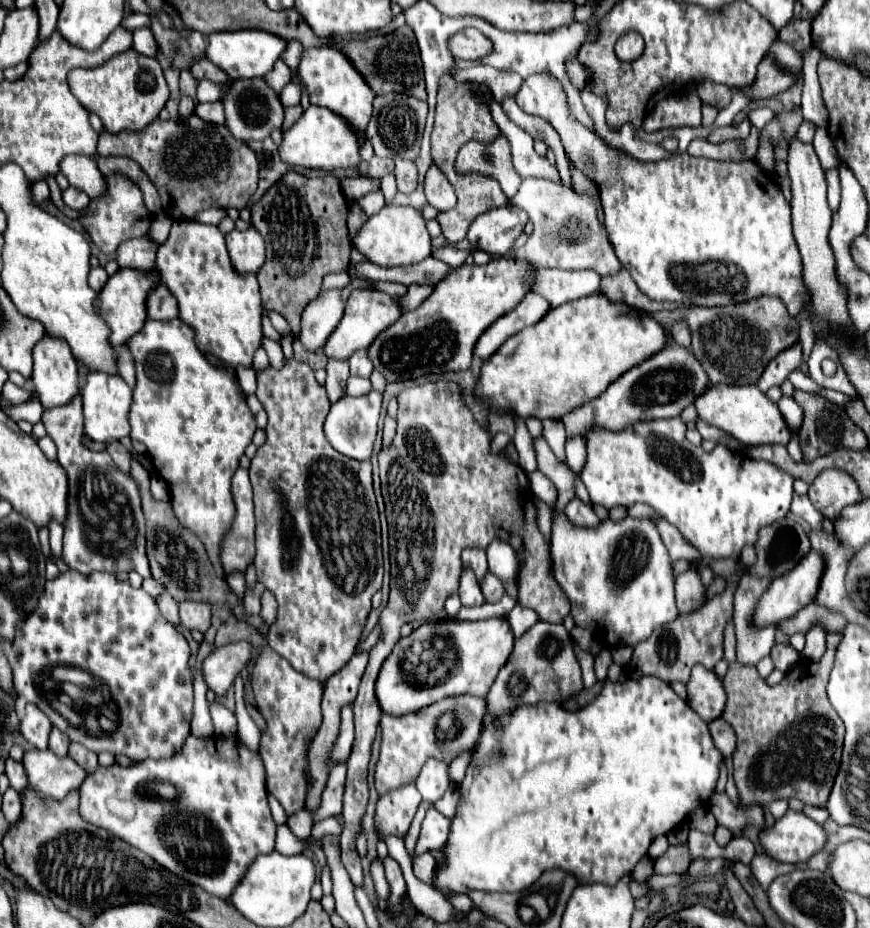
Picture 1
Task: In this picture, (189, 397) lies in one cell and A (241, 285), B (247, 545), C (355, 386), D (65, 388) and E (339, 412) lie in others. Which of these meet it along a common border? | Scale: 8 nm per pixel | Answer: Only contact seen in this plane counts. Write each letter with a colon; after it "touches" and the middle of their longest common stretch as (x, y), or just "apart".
A: touches (193, 334)
B: touches (230, 525)
C: apart
D: apart
E: apart

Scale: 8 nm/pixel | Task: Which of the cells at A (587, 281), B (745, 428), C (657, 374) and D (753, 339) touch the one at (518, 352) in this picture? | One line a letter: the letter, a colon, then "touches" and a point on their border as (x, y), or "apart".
A: touches (575, 299)
B: apart
C: touches (616, 379)
D: touches (659, 323)

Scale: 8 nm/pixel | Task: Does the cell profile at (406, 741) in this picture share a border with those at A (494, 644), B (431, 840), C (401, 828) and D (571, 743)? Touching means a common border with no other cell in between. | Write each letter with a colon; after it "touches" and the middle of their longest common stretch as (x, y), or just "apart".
A: touches (426, 705)
B: apart
C: touches (397, 787)
D: touches (482, 727)

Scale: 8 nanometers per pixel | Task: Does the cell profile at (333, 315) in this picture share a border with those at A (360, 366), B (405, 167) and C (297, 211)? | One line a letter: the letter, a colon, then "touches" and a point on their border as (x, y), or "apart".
A: apart
B: apart
C: touches (302, 313)

